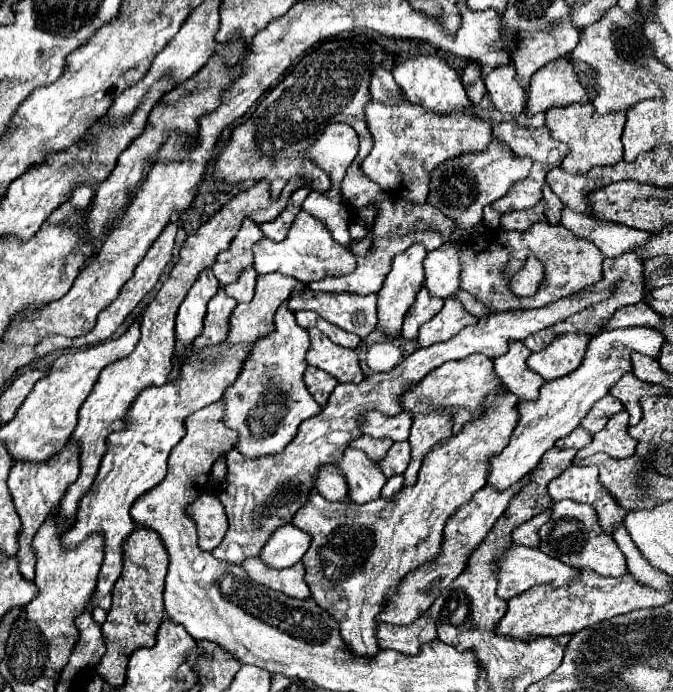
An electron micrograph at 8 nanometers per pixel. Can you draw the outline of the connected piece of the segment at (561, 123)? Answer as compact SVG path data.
M572 104L572 106L554 106L546 112L546 126L550 128L552 136L568 146L568 156L562 160L564 172L580 174L588 172L594 166L612 166L622 160L622 128L624 128L626 114L614 112L608 116L600 116L596 108L590 104Z

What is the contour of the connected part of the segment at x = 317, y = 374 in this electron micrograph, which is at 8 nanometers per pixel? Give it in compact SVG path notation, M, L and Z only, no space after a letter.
M309 366L303 377L304 384L308 388L308 392L312 394L312 398L324 406L330 392L334 390L334 386L338 384L334 378L330 378L330 375L320 370L319 368Z

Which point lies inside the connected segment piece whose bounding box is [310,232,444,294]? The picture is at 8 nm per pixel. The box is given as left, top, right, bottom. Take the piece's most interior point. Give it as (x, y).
(374, 254)

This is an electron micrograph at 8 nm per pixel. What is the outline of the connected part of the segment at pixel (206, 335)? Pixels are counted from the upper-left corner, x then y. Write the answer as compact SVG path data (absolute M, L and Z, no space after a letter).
M220 288L220 292L208 304L208 314L206 314L206 320L204 320L204 330L202 330L202 334L194 342L196 350L202 350L206 346L216 346L216 344L222 344L226 340L228 316L232 316L232 308L236 308L236 304L238 302L228 298L224 294L224 290Z

